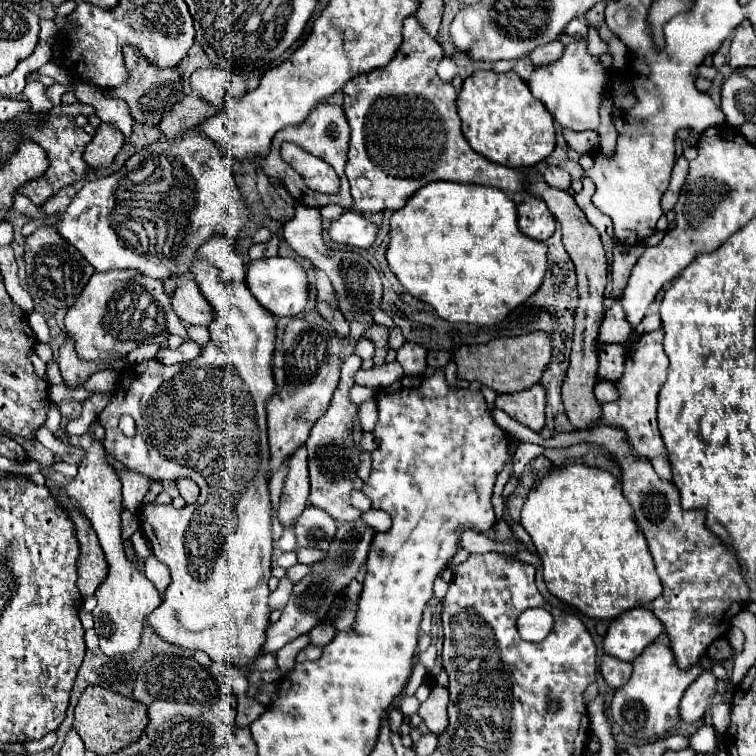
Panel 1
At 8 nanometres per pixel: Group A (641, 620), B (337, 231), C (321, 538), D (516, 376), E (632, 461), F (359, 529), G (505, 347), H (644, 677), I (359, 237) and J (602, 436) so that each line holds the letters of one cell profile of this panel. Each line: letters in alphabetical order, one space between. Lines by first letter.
A
B I
C
D G
E J
F
H

